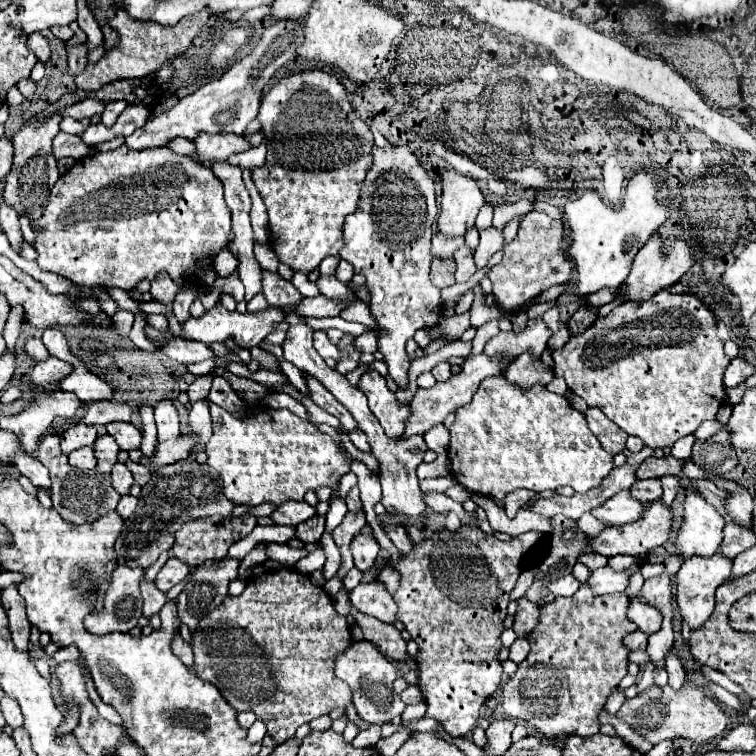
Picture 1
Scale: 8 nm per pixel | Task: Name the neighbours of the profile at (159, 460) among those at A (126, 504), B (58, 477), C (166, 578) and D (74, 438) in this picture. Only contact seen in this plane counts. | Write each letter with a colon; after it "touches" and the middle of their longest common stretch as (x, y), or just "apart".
A: apart
B: apart
C: apart
D: apart

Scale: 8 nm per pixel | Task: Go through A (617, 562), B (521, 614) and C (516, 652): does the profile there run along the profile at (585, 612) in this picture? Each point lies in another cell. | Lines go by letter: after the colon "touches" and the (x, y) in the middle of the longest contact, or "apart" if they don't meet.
A: apart
B: touches (537, 622)
C: touches (528, 651)

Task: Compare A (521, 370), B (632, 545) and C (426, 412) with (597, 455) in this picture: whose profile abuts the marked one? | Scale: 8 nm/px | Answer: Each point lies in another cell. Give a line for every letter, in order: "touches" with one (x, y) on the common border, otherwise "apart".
A: touches (519, 387)
B: apart
C: touches (476, 389)

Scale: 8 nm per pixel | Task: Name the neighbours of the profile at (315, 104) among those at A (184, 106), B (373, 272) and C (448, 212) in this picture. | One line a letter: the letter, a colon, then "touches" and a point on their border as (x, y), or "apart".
A: touches (259, 108)
B: touches (357, 200)
C: apart

